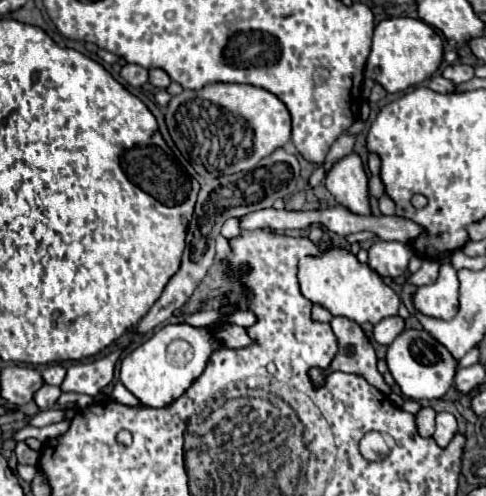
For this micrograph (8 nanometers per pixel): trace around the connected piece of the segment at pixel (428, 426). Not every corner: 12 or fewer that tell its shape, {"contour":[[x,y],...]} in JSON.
{"contour":[[421,408],[415,414],[419,436],[433,436],[433,408]]}

